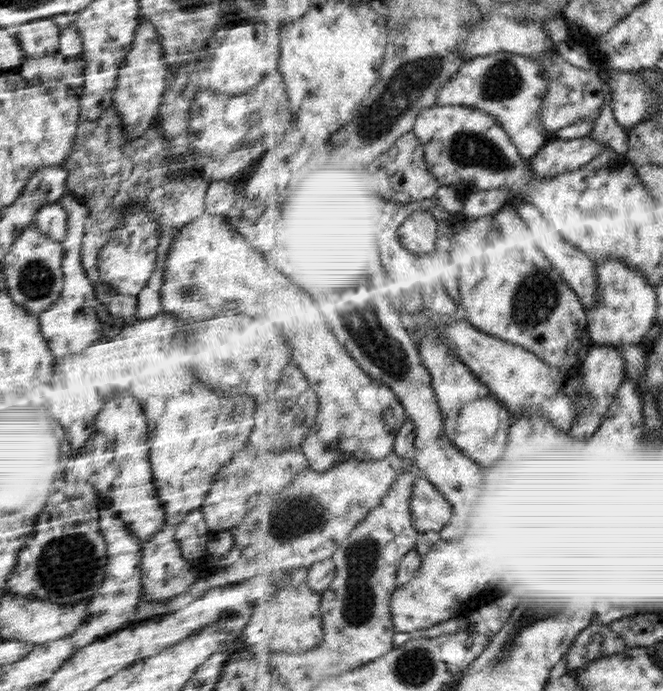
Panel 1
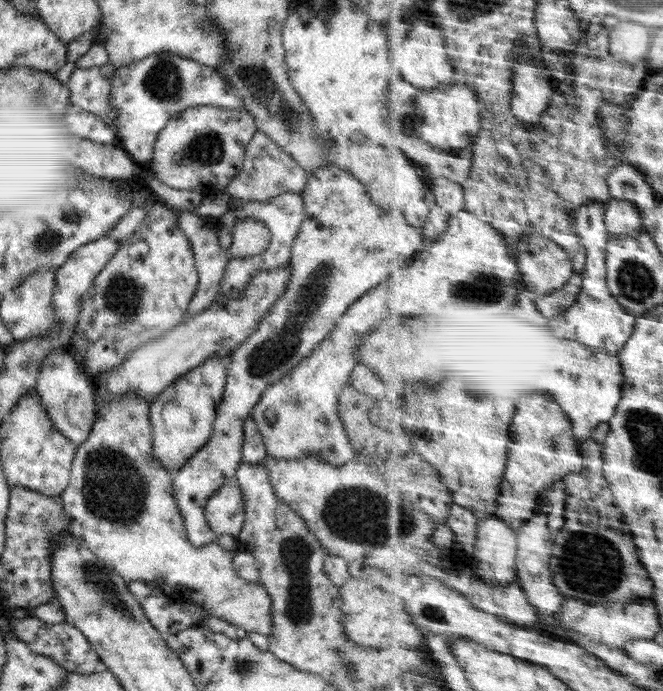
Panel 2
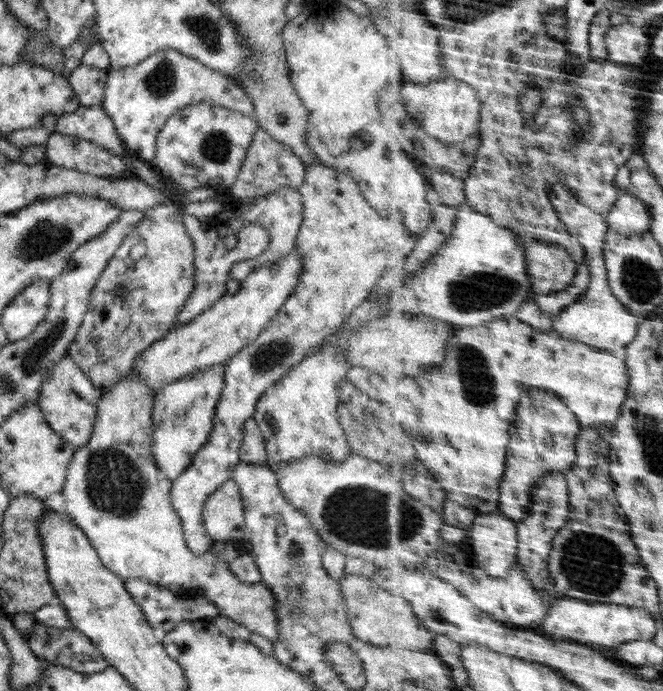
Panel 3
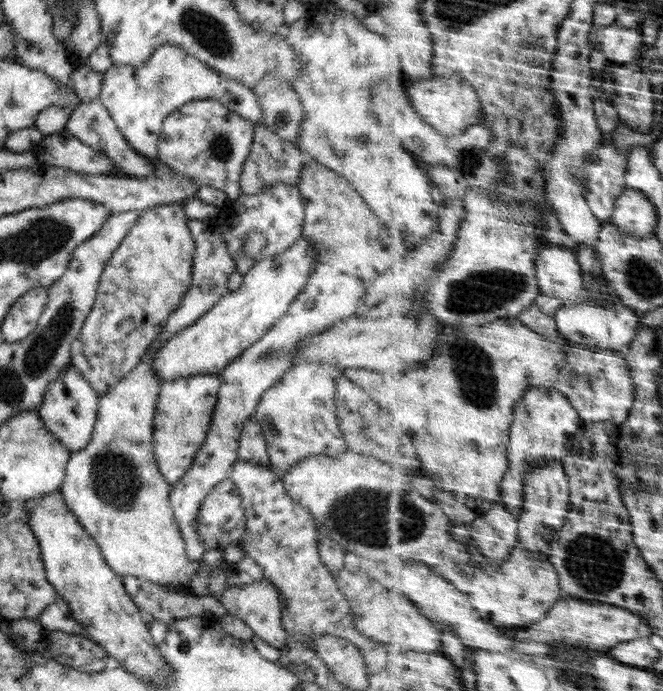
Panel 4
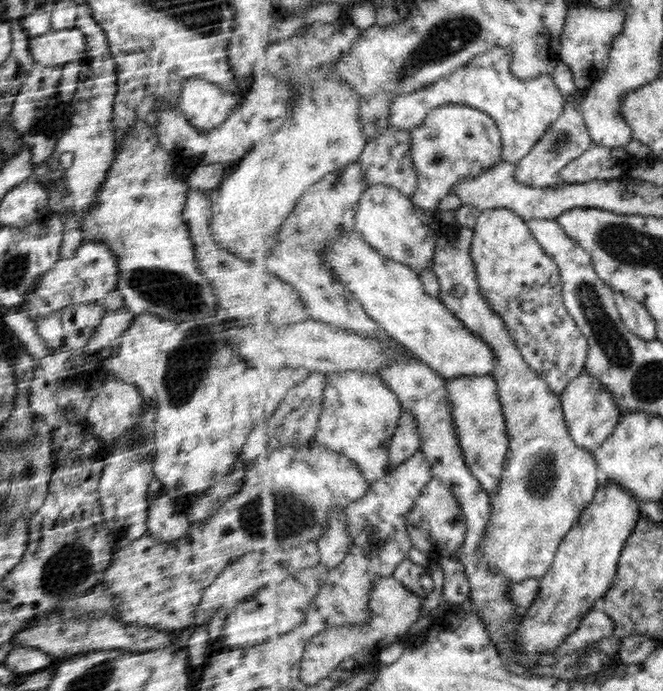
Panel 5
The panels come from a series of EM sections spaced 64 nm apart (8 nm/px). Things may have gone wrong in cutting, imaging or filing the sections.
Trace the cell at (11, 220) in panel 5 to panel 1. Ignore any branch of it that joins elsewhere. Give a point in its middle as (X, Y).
(48, 220)

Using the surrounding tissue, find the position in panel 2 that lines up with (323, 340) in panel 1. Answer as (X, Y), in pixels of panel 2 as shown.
(334, 339)

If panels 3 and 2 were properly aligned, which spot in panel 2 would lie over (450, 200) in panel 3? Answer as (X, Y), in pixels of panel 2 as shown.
(450, 200)

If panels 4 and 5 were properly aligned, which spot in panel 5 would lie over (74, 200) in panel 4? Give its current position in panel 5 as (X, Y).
(587, 207)

